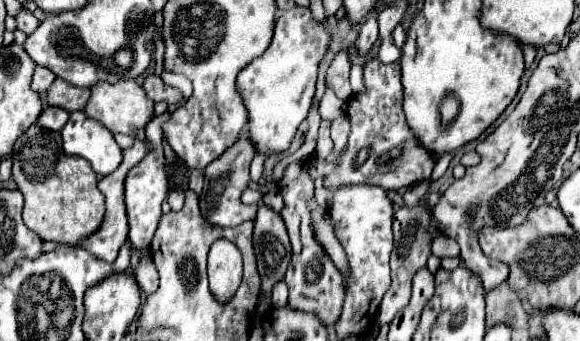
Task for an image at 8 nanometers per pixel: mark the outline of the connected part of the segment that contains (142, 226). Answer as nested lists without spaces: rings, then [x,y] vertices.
[[[170,112],[154,117],[146,126],[146,138],[153,144],[154,150],[145,155],[141,163],[137,163],[125,181],[125,203],[127,203],[127,215],[129,215],[129,239],[135,249],[145,249],[149,247],[153,233],[159,225],[161,219],[161,205],[167,199],[169,185],[167,185],[167,175],[165,175],[165,157],[162,148],[162,125],[171,117]]]

